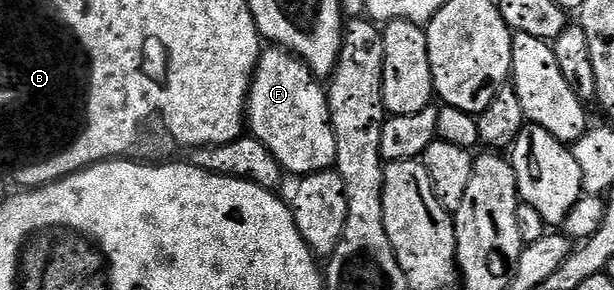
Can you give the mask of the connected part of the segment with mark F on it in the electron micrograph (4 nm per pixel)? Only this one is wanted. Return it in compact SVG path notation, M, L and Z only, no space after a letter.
M267 48L259 55L255 75L251 77L251 90L247 93L246 125L250 137L261 140L269 152L283 165L288 175L302 176L318 170L329 170L334 167L337 140L331 127L331 109L327 103L327 90L324 83L316 78L303 61L288 50Z

